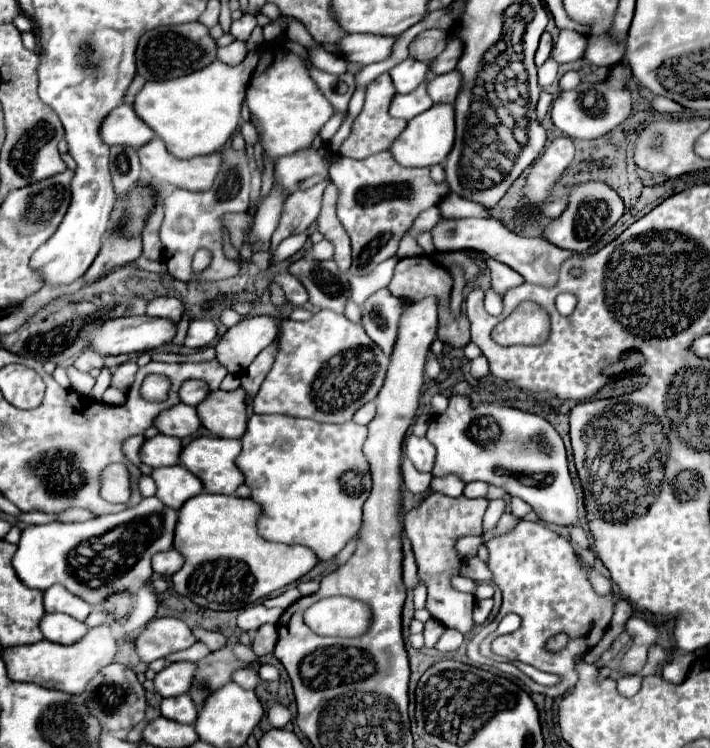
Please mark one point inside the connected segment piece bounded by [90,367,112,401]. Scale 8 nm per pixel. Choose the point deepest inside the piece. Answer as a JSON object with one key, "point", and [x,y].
{"point":[103,381]}

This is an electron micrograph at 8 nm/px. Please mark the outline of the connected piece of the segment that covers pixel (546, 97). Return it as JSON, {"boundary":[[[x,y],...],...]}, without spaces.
{"boundary":[[[542,91],[542,93],[540,93],[540,101],[538,101],[538,109],[536,109],[536,113],[538,113],[538,117],[540,117],[540,119],[550,111],[552,101],[554,101],[554,97],[552,97],[550,93],[546,93],[546,91]]]}

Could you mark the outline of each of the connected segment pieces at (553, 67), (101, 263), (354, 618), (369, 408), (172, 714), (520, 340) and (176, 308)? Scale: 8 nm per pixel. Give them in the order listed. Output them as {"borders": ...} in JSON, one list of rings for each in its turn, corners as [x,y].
{"borders":[[[[548,59],[542,67],[538,67],[538,83],[542,89],[548,87],[550,83],[554,83],[556,71],[558,71],[558,63],[554,59]]],[[[118,233],[106,235],[104,245],[98,253],[98,257],[94,259],[92,267],[84,273],[84,281],[86,283],[94,283],[98,281],[106,271],[122,267],[134,259],[138,259],[142,253],[142,239],[140,237],[132,237],[126,239]]],[[[326,597],[304,613],[304,623],[324,637],[360,637],[372,623],[372,611],[358,599]]],[[[366,403],[366,405],[354,415],[354,421],[360,423],[360,425],[368,425],[368,423],[374,419],[374,413],[376,413],[376,405],[374,405],[374,403]]],[[[188,693],[178,695],[178,697],[170,697],[170,699],[162,699],[160,709],[162,709],[164,717],[178,721],[178,723],[192,725],[192,721],[196,721],[196,717],[198,717],[198,709],[192,703]]],[[[522,303],[492,331],[500,345],[540,345],[548,337],[548,315],[536,303]]],[[[156,297],[148,303],[148,311],[146,315],[150,317],[168,317],[178,321],[184,313],[184,303],[176,297]]]]}

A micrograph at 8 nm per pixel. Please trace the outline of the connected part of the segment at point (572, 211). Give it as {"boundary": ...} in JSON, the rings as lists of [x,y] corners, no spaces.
{"boundary":[[[586,181],[578,183],[572,187],[568,195],[568,205],[562,211],[560,217],[548,221],[542,229],[542,237],[546,241],[552,241],[560,249],[570,249],[570,251],[586,251],[590,249],[598,237],[602,237],[622,215],[626,207],[616,189],[612,189],[604,181]]]}

